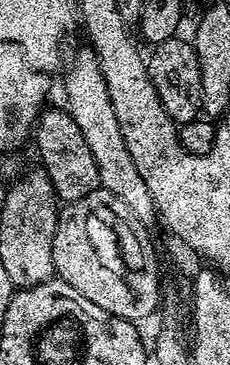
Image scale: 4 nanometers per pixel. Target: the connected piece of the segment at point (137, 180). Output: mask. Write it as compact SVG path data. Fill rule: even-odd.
M83 46L76 52L68 73L64 76L64 92L68 95L66 111L78 122L82 130L82 138L86 138L86 146L90 146L90 154L94 154L94 162L98 162L100 187L114 193L140 221L146 226L157 219L156 204L150 198L150 190L146 190L146 182L142 182L142 174L134 166L130 158L130 150L126 150L126 142L122 138L122 130L118 126L118 118L114 118L114 106L110 100L110 90L106 88L106 78L102 78L102 70L98 66L98 58L91 47Z

